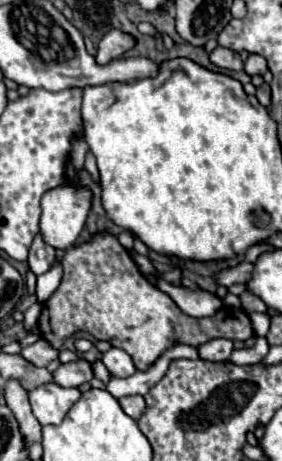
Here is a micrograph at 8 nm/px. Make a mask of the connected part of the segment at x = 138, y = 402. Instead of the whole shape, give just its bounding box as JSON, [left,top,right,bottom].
[120,395,146,419]

